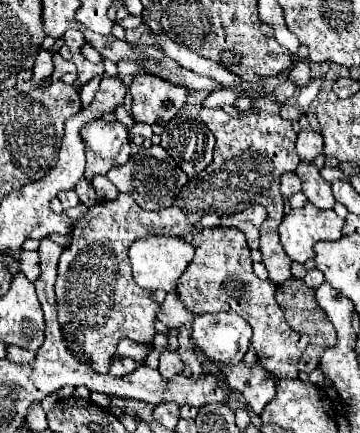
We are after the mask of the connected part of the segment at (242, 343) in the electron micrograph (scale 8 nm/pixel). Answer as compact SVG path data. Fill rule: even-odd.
M230 311L204 313L194 317L192 339L208 361L236 365L248 351L252 331L240 315Z

